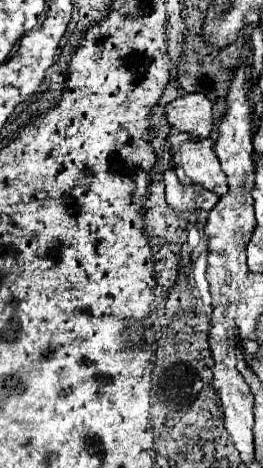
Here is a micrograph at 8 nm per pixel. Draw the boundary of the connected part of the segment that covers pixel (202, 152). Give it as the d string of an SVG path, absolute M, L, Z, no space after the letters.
M180 133L170 137L170 147L182 183L200 183L220 197L228 193L228 175L220 169L220 161L214 153L214 139L194 139Z

